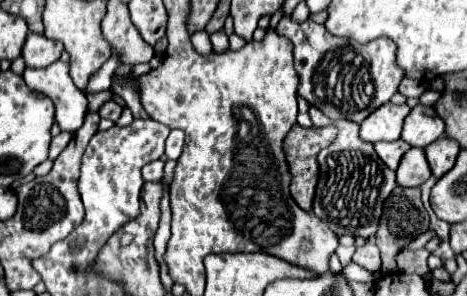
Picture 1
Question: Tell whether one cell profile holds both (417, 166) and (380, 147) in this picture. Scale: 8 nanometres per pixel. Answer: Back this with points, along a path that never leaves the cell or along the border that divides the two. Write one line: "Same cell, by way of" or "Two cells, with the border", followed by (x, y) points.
Two cells, with the border (396, 171), (398, 165), (400, 164), (400, 161), (402, 160), (402, 157), (412, 147)

